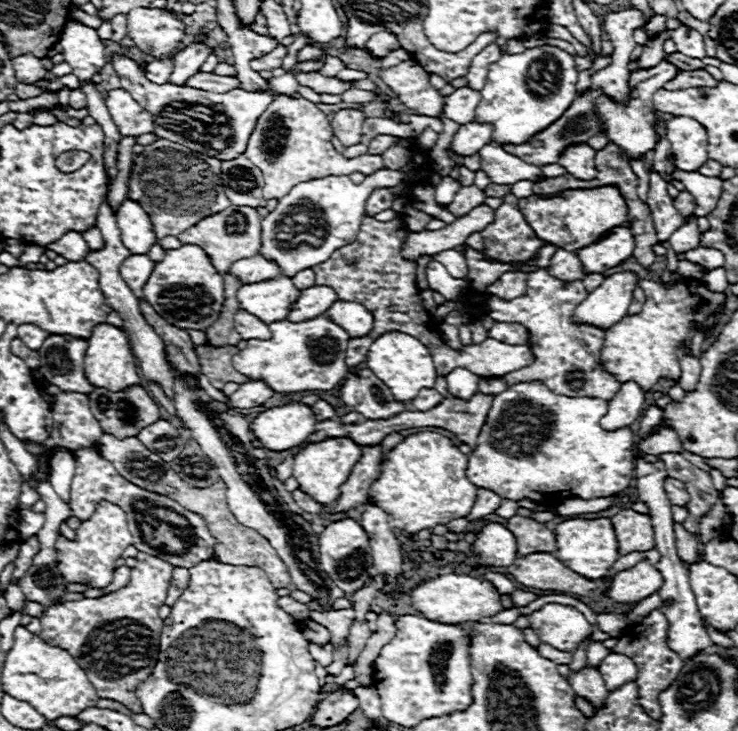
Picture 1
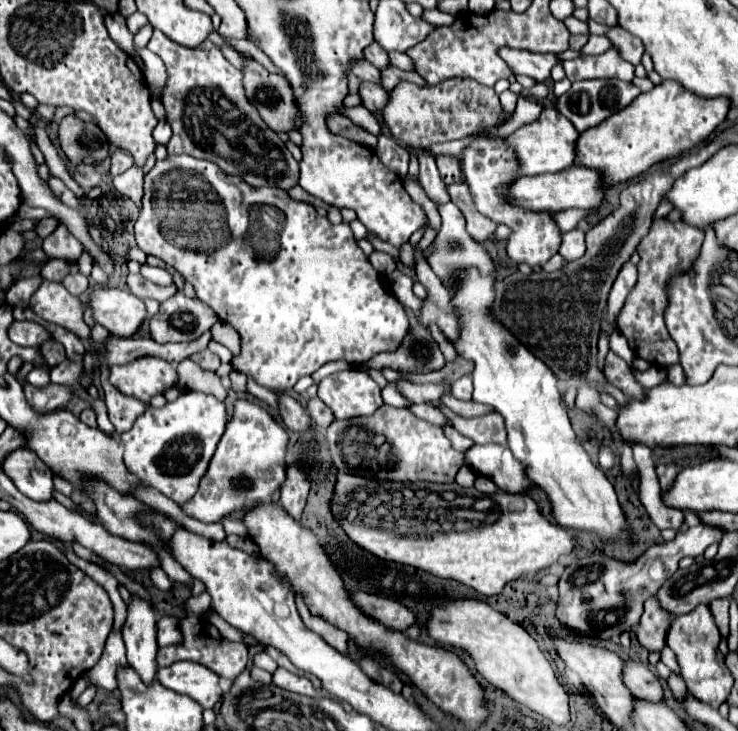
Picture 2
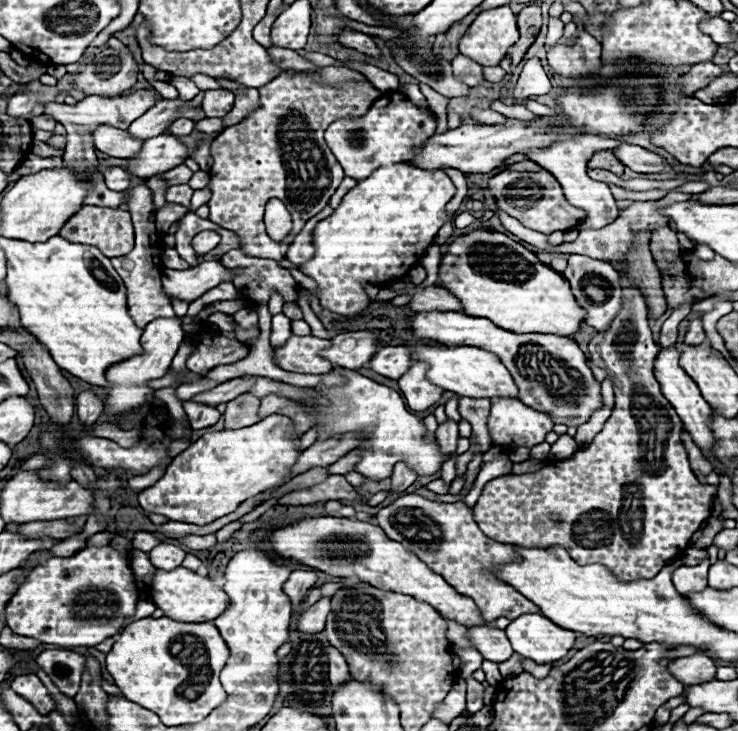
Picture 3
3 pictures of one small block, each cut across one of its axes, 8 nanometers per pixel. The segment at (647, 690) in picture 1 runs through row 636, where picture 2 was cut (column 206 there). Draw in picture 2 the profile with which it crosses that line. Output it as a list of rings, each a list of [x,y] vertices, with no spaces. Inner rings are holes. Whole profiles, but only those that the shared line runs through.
[[[188,616],[182,622],[182,646],[166,646],[158,650],[158,666],[170,666],[178,660],[192,660],[198,662],[206,668],[210,668],[212,672],[216,672],[222,678],[230,678],[234,680],[248,664],[248,656],[246,656],[246,644],[240,642],[230,642],[222,636],[214,638],[214,624],[210,624],[206,618],[202,616]]]

